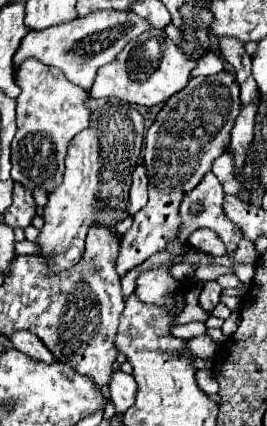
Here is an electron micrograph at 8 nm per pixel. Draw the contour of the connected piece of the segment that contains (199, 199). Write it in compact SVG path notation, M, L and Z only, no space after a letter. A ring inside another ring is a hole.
M205 174L205 178L201 180L201 184L181 202L179 206L179 216L181 216L181 226L177 236L167 244L165 252L169 252L173 258L179 258L185 254L185 250L189 248L189 236L191 232L195 232L197 228L211 228L217 230L217 234L221 236L221 240L227 246L227 252L233 252L241 240L241 234L237 230L237 224L229 222L229 218L225 218L223 210L221 210L221 202L223 202L223 190L221 190L221 182L217 182L217 178L213 178L213 174Z

